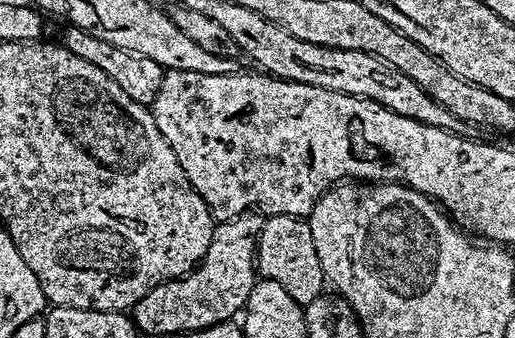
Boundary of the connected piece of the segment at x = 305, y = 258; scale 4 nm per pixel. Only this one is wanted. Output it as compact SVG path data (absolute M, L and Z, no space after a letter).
M265 217L256 241L254 262L261 279L280 282L280 286L284 286L284 290L288 290L288 294L292 294L298 304L305 306L323 295L324 277L320 257L316 255L316 242L312 242L312 230L303 217Z

